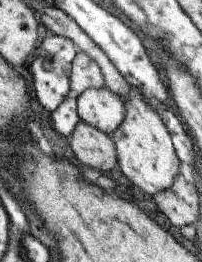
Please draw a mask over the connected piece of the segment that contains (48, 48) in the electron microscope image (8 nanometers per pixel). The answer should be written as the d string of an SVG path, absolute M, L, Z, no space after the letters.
M47 35L32 64L33 88L39 103L53 113L70 92L73 60L79 48L69 38Z

